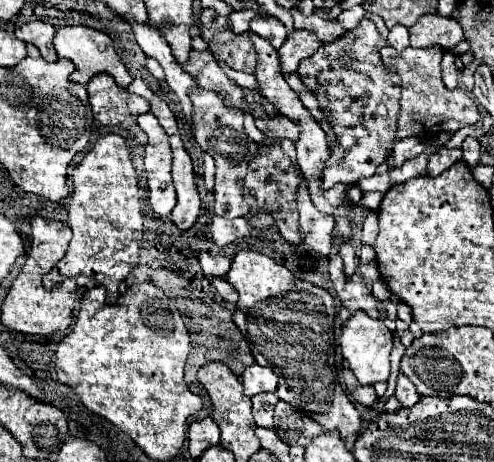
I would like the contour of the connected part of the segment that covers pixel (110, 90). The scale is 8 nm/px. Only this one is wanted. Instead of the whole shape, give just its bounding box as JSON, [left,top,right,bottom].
[85,74,149,142]

